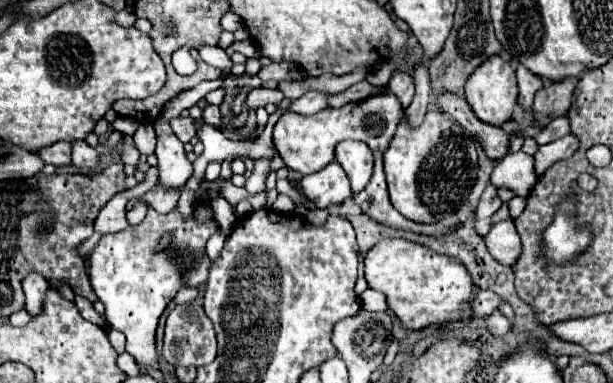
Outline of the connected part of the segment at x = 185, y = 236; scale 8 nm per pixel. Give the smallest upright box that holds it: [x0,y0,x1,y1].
[88,207,220,365]

